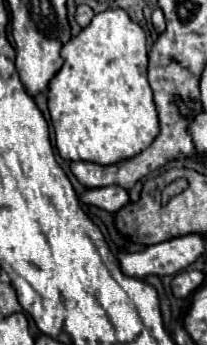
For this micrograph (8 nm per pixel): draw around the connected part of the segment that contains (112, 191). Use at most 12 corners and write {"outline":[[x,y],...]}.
{"outline":[[123,187],[87,189],[83,203],[117,213],[129,203]]}

